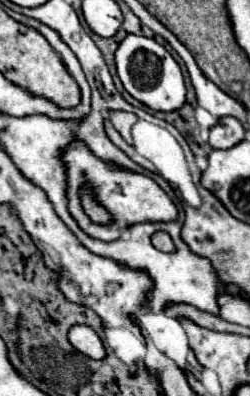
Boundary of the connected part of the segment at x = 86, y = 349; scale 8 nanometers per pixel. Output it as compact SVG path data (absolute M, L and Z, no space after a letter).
M73 325L73 329L69 329L69 343L79 353L85 353L91 359L103 359L105 357L105 347L103 347L101 339L87 325Z

